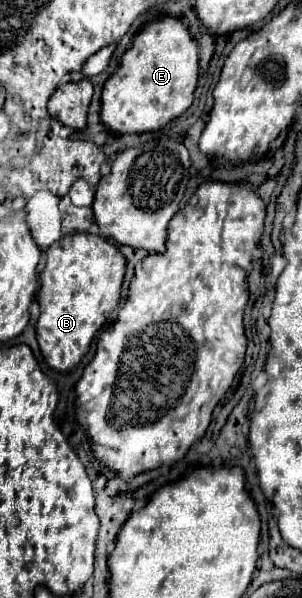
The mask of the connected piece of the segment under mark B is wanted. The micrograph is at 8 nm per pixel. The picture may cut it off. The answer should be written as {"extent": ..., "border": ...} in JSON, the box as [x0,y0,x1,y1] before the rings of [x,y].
{"extent":[37,232,125,372],"border":[[[85,232],[67,234],[47,248],[45,268],[39,274],[41,286],[37,292],[37,302],[41,306],[37,342],[51,370],[69,372],[81,362],[91,346],[91,340],[121,298],[123,276],[125,258],[103,236]]]}

